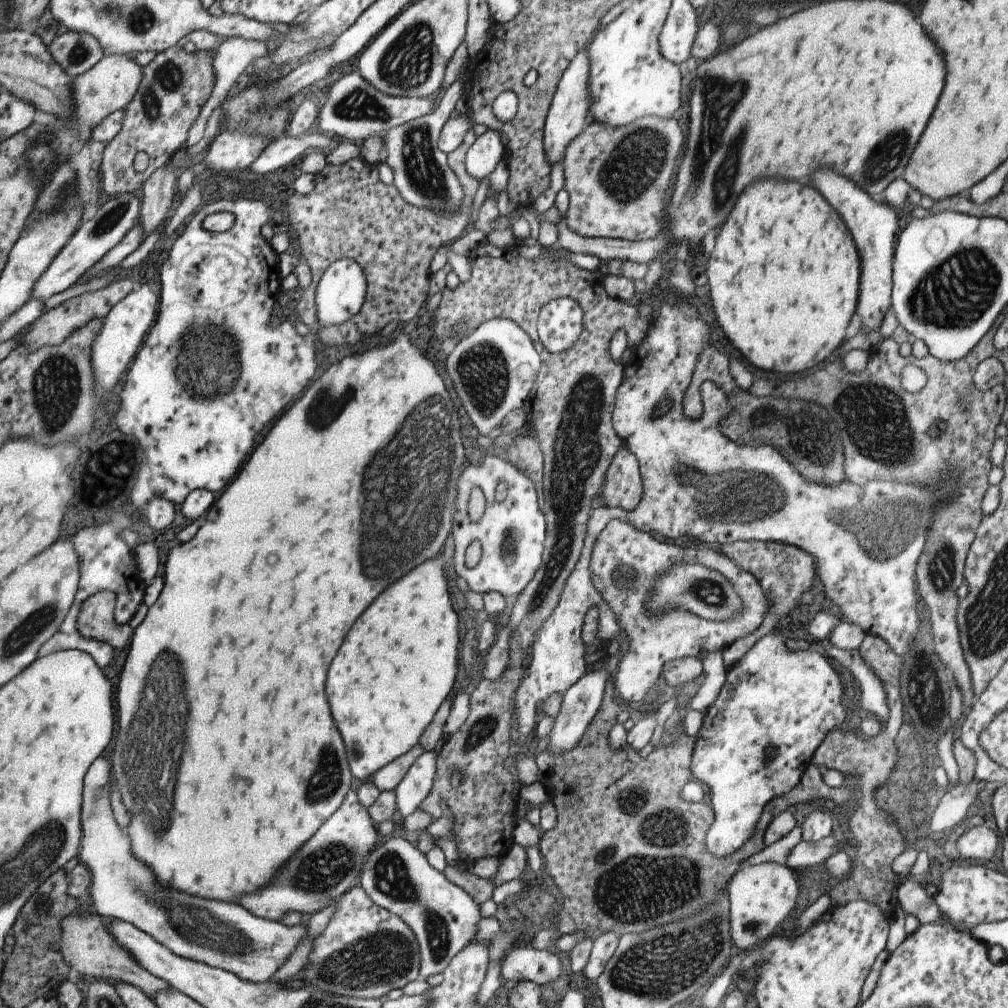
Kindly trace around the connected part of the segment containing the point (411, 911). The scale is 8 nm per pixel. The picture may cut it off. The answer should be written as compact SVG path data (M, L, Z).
M392 837L376 846L365 857L358 884L380 908L402 918L414 933L421 954L419 978L426 980L443 972L453 956L470 944L478 932L480 906L459 886L450 882L444 873L434 870L414 843Z

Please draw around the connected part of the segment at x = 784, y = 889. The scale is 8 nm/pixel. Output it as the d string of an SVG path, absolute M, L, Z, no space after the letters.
M765 862L755 865L743 865L727 884L730 899L730 936L740 950L762 944L780 931L782 922L796 908L800 894L797 875L787 865Z

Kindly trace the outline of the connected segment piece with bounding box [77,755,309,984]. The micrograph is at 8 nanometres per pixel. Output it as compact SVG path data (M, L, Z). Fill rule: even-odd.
M100 755L84 776L82 836L79 862L92 876L93 909L107 921L120 919L153 936L179 957L232 972L248 982L267 982L307 936L309 917L298 926L254 916L238 903L188 896L174 888L160 888L154 872L132 854L132 842L118 826L110 806L110 762ZM120 828L120 830L118 830Z

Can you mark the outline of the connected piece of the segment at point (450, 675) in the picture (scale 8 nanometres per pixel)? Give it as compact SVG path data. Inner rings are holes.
M442 558L422 562L408 576L398 580L398 584L384 590L380 600L376 600L374 610L378 610L378 614L374 612L374 620L380 630L360 630L358 618L332 660L326 680L330 710L346 744L351 775L367 781L377 770L419 744L420 737L454 688L462 642L462 637L458 636L458 616L448 594Z

